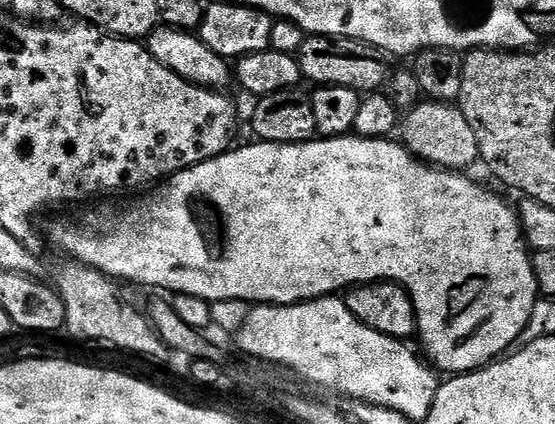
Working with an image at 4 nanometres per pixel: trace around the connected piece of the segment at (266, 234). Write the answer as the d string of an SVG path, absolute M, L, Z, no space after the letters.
M349 134L307 140L301 144L251 143L245 148L233 147L213 160L176 172L155 189L157 192L153 196L136 200L125 208L96 208L77 220L56 220L52 224L52 240L68 258L96 268L105 277L115 278L120 282L133 280L136 284L165 288L168 291L165 293L168 294L190 294L209 302L243 300L253 305L300 304L303 300L317 300L319 296L325 295L328 268L376 268L377 281L401 284L410 294L416 311L418 340L424 343L423 355L444 374L474 372L503 357L516 344L518 334L522 334L534 310L538 289L530 249L522 235L520 217L513 205L511 208L502 197L475 184L463 171L433 168L431 164L425 164L423 160L413 156L403 143L392 138L379 140Z

